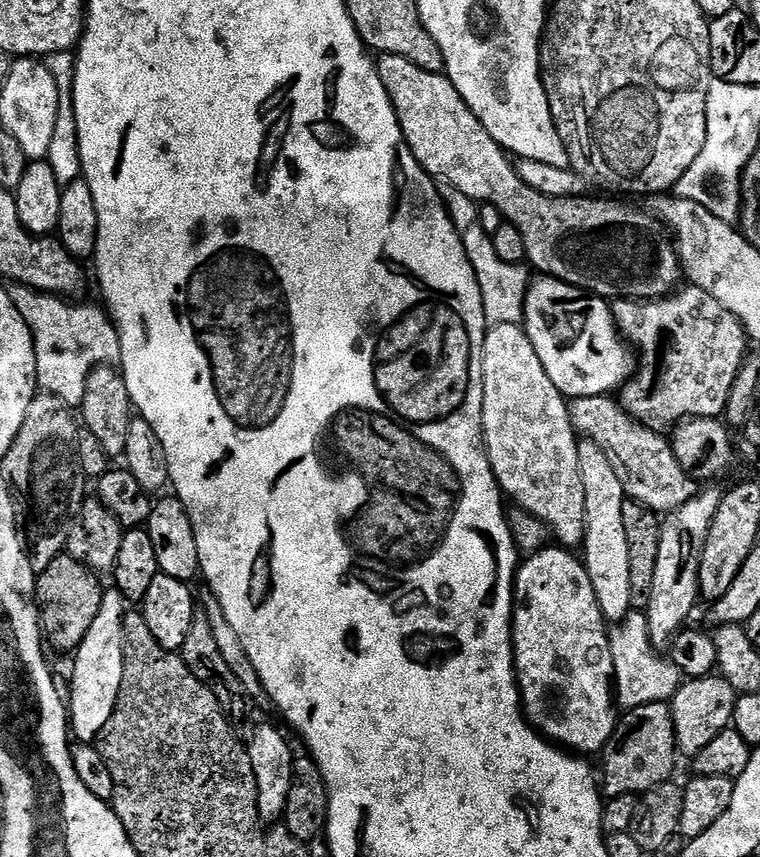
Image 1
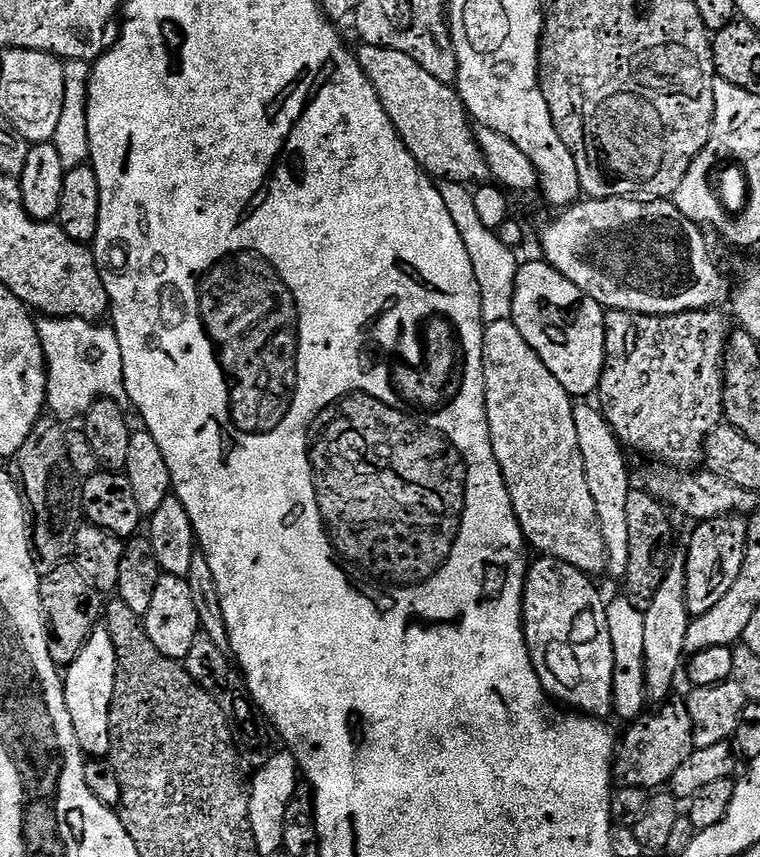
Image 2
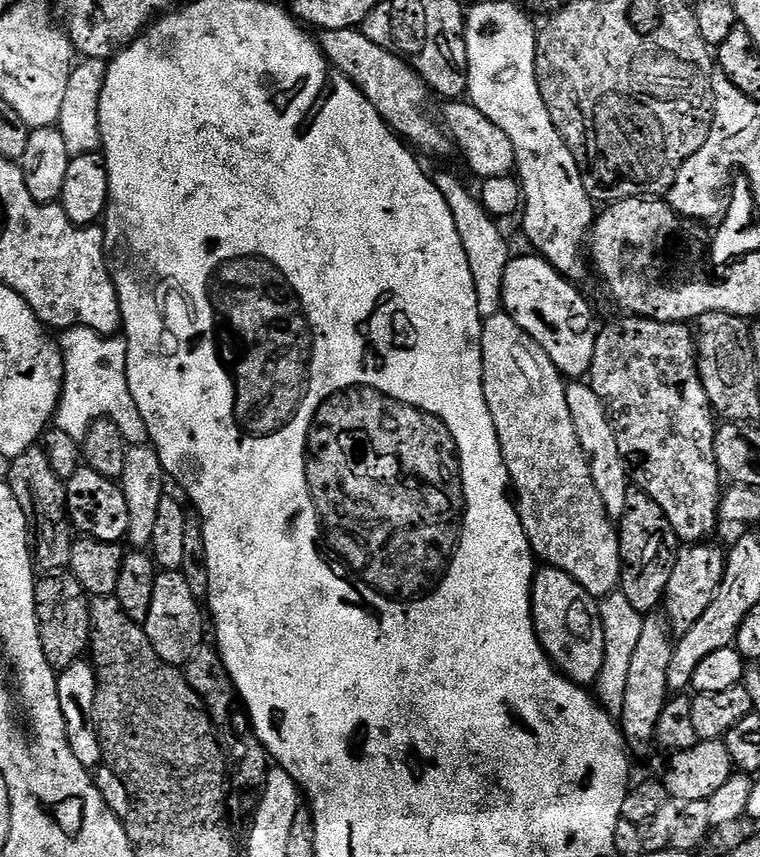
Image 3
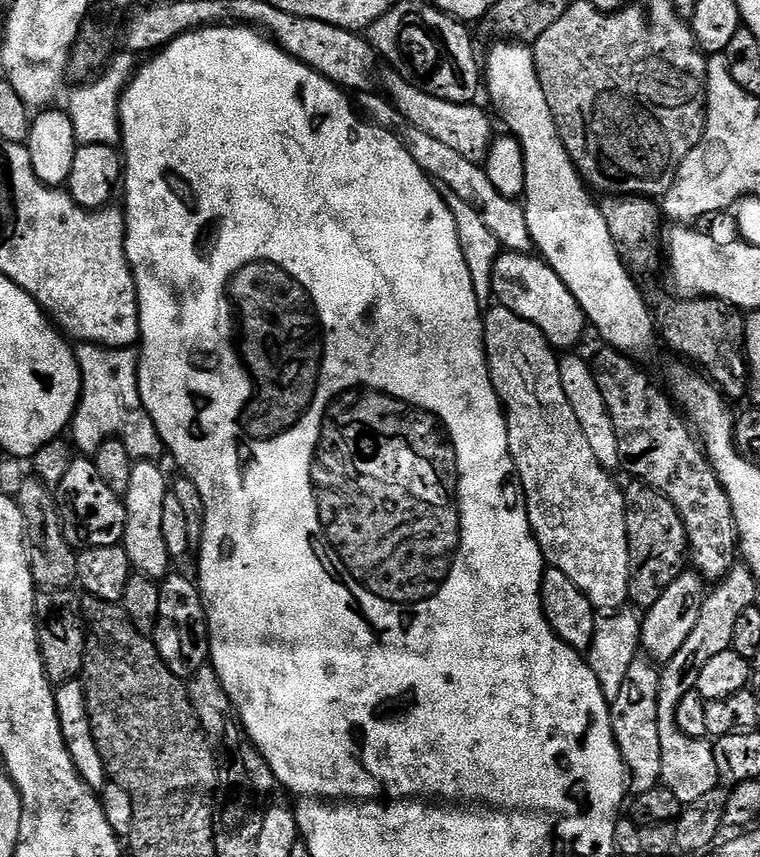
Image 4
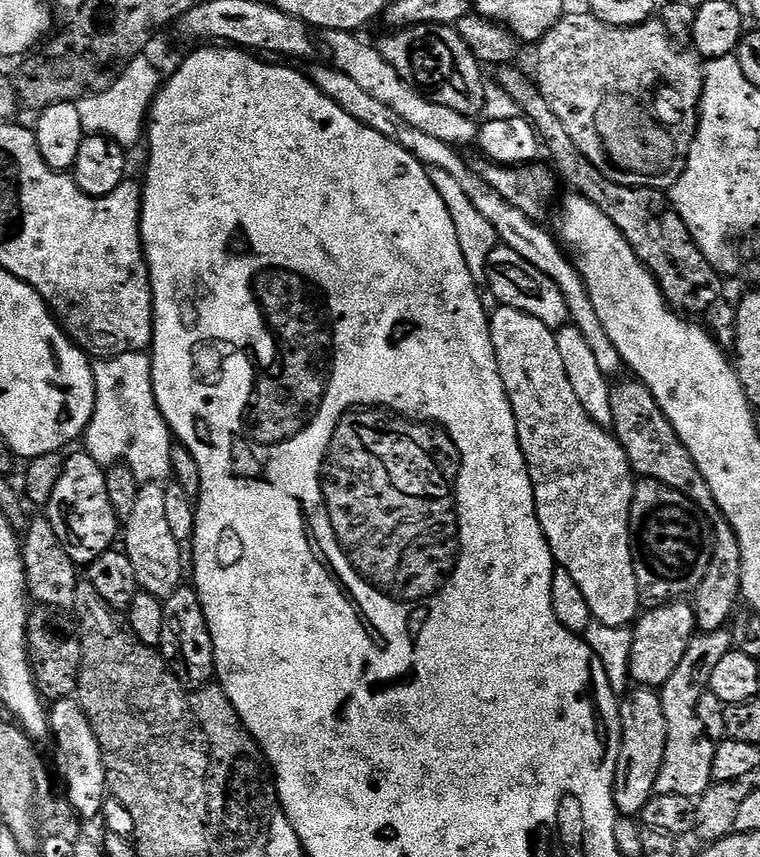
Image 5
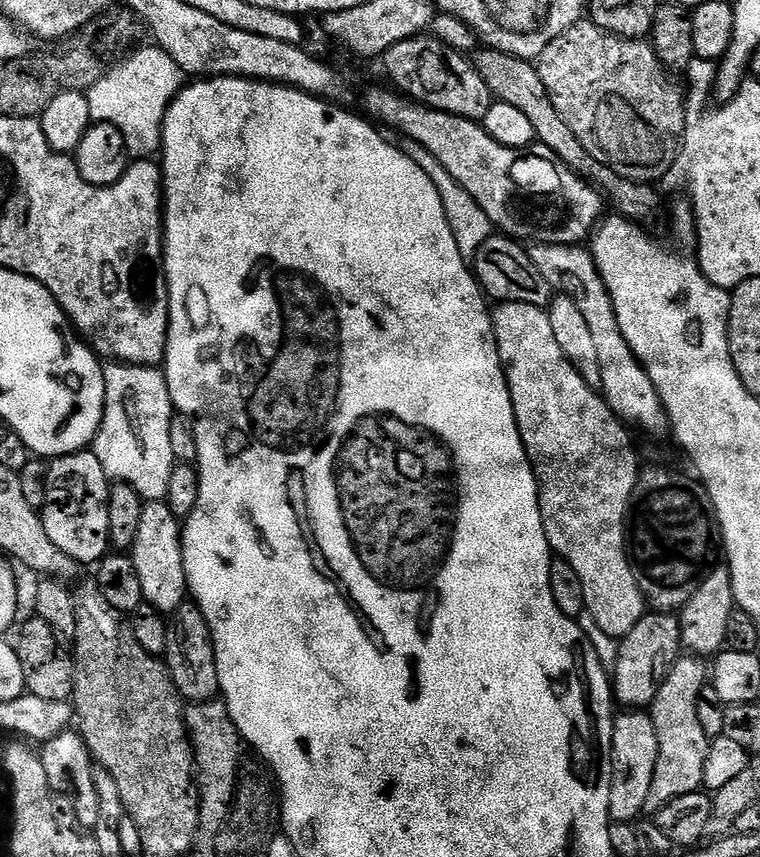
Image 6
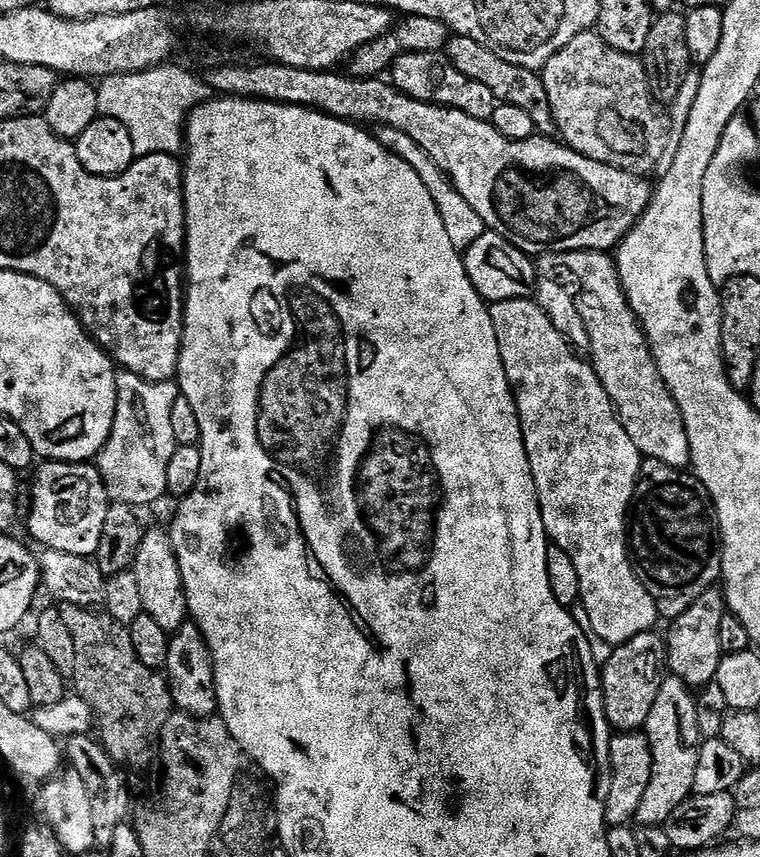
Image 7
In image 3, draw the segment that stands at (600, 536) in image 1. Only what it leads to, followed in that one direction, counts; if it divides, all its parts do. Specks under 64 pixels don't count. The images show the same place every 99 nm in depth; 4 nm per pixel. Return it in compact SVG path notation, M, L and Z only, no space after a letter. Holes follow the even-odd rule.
M572 382L567 385L566 406L570 406L570 418L574 418L574 430L578 434L578 442L582 442L582 450L588 456L594 486L598 486L598 494L602 494L602 502L606 506L608 515L618 518L626 510L626 498L630 491L630 473L618 450L618 438L612 428L612 419L608 416L606 406L602 398L594 394L592 385L588 382Z

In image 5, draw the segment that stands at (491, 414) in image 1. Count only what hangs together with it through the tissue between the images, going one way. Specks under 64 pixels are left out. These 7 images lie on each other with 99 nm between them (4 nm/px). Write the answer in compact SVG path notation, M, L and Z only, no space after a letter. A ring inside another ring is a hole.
M503 306L497 307L495 310L497 312L493 311L491 313L488 325L494 342L498 370L502 378L502 386L506 386L508 401L514 410L518 442L534 486L534 502L536 503L538 522L542 526L542 534L546 534L546 542L552 551L552 558L559 567L568 571L570 578L574 578L574 582L578 582L578 586L582 589L582 595L586 598L586 606L590 606L592 611L593 621L601 623L602 626L628 628L641 615L642 601L638 590L638 578L634 578L632 535L628 529L630 506L634 498L636 480L630 462L626 458L626 450L622 450L622 446L616 441L615 435L609 429L598 426L598 422L594 422L594 418L590 418L590 414L586 414L586 410L582 410L582 402L578 402L578 394L574 394L574 390L570 390L570 378L566 378L566 366L562 366L562 354L558 354L555 331L546 327L538 318L534 318L522 310L514 310Z

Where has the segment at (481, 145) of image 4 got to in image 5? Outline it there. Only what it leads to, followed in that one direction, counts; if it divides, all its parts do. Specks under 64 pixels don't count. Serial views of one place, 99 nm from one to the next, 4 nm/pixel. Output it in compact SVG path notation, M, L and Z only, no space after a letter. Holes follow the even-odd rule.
M325 28L322 36L322 48L323 51L324 48L328 51L327 59L332 67L342 70L342 74L351 78L361 90L366 90L366 94L371 94L380 105L394 110L394 114L398 114L402 122L410 122L414 130L422 130L422 134L430 134L430 138L438 138L438 142L453 146L476 144L477 121L466 114L458 114L458 110L450 110L450 106L438 106L438 102L430 102L430 98L418 94L418 90L410 86L410 82L402 82L402 78L398 78L398 70L394 70L394 66L390 66L390 62L382 58L375 43L367 44L366 41L359 40L361 37L357 33L346 30Z

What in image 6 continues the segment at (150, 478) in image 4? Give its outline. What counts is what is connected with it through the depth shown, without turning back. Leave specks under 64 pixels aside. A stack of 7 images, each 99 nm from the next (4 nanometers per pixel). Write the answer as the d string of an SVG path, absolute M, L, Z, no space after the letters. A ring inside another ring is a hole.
M148 502L142 510L142 520L138 522L138 536L134 538L130 549L130 555L134 562L134 570L138 570L138 582L142 582L142 594L144 603L156 608L161 614L170 614L178 610L178 606L186 603L189 595L188 579L186 578L186 566L182 554L182 524L176 515L170 510L167 502Z

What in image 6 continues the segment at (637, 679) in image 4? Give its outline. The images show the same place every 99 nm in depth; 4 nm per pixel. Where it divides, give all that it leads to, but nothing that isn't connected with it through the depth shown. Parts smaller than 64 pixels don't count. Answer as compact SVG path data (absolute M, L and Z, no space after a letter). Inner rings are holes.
M624 710L613 719L612 722L612 785L610 786L610 806L608 815L616 822L636 822L641 819L644 807L646 806L646 797L650 795L650 782L654 782L654 766L658 766L658 730L654 728L654 722L651 715L644 710Z

